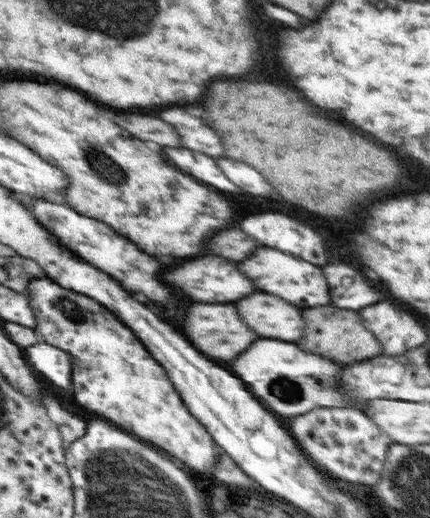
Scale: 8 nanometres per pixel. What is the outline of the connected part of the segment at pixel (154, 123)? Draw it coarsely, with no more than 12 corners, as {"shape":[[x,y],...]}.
{"shape":[[112,114],[110,120],[160,146],[182,146],[160,118]]}

